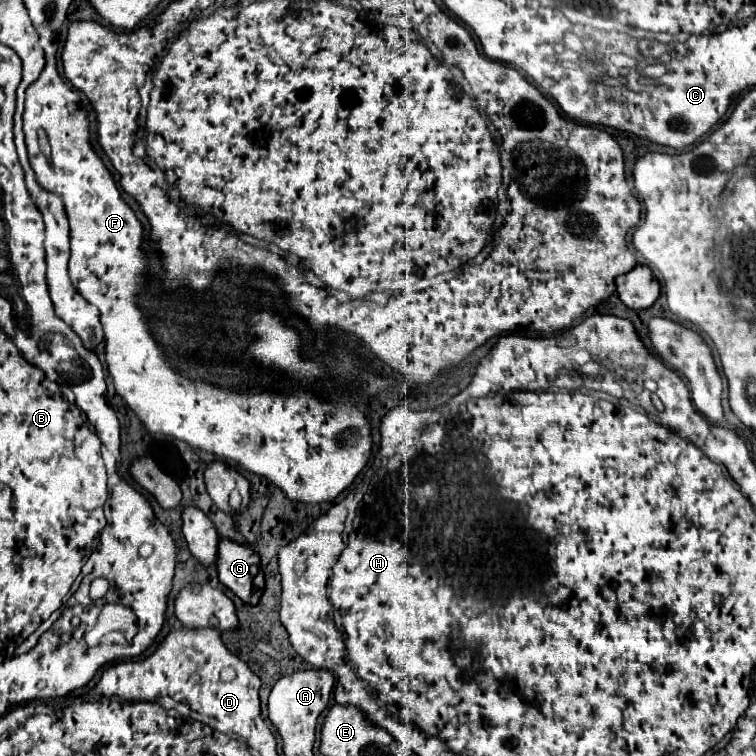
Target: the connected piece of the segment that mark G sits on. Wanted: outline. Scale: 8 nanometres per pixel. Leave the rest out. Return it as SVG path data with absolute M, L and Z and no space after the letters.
M220 541L216 567L220 583L234 591L234 595L242 601L250 601L252 587L264 581L260 557L248 545L232 545L232 541Z

